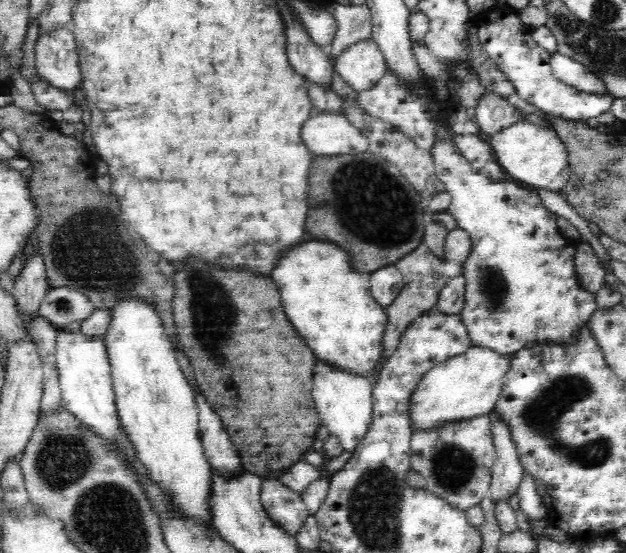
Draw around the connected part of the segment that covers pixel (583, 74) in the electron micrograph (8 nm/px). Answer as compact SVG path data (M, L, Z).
M554 52L550 54L549 65L553 75L560 82L577 88L580 92L609 94L605 83L599 76L569 56Z

